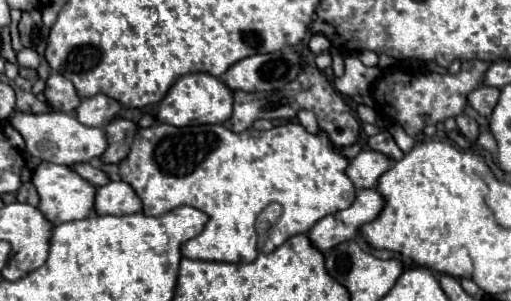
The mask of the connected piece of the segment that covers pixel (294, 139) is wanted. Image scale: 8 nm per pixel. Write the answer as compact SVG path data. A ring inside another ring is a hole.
M155 123L147 129L137 129L129 155L119 163L119 175L121 181L129 183L139 195L145 215L159 217L171 209L189 205L209 217L205 229L181 245L183 257L201 261L251 263L257 255L271 253L289 237L307 233L319 219L343 211L355 201L357 191L353 189L349 177L345 177L345 165L349 165L349 161L333 151L333 143L325 137L325 133L311 135L299 123L277 125L271 131L247 129L243 133L233 133L223 125L173 127L167 123ZM269 203L279 203L283 213L267 231L265 241L259 241L255 219Z

